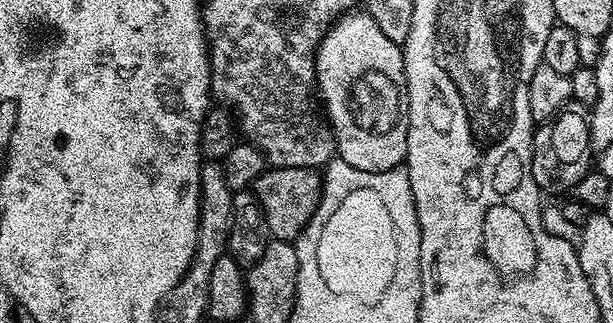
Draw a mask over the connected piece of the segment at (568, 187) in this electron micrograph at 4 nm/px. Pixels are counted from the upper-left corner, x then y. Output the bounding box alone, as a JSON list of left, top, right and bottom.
[532,110,592,196]

